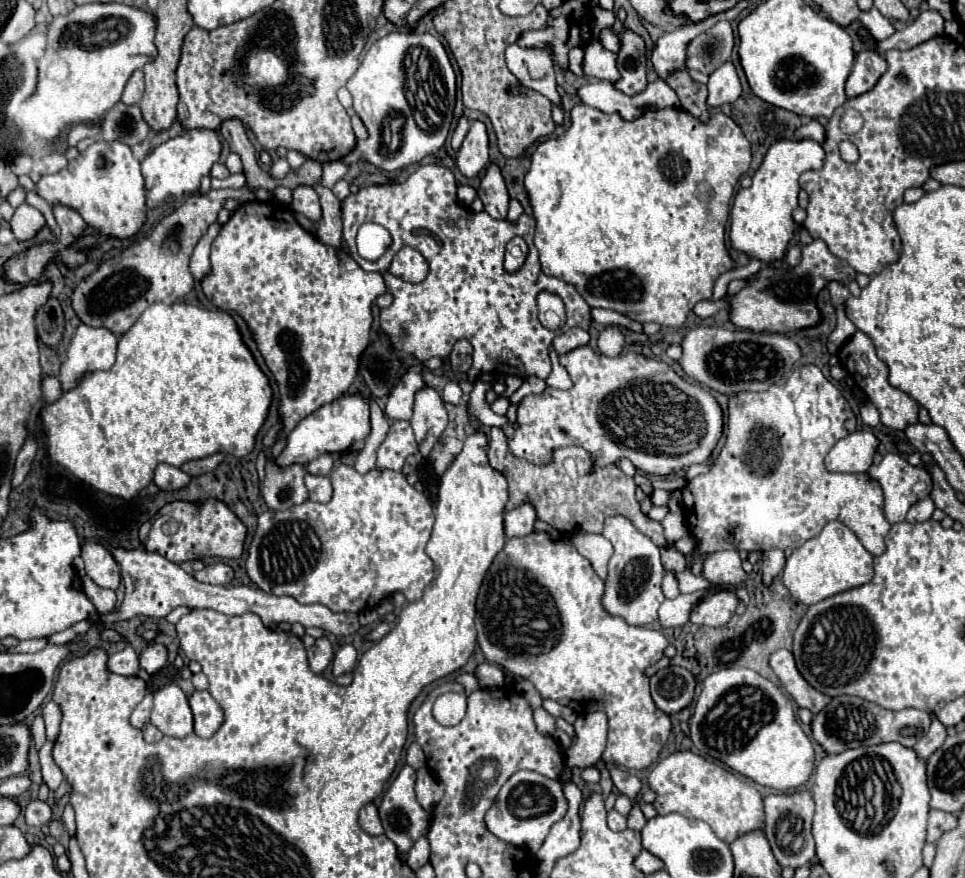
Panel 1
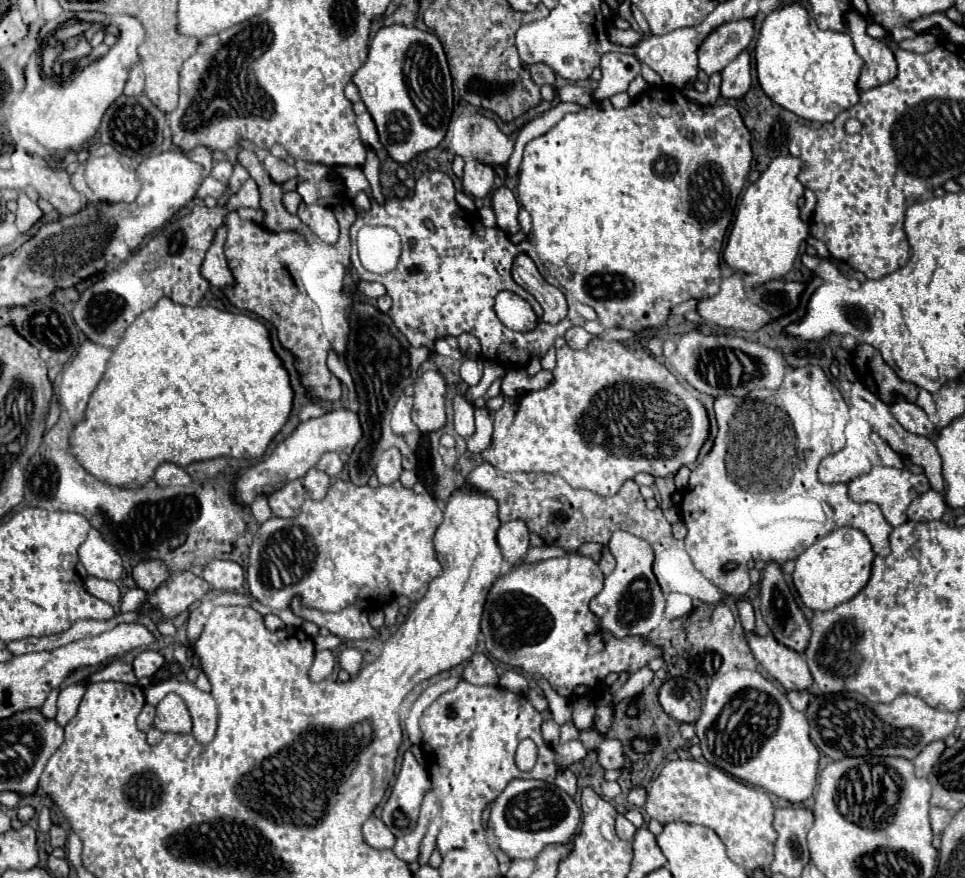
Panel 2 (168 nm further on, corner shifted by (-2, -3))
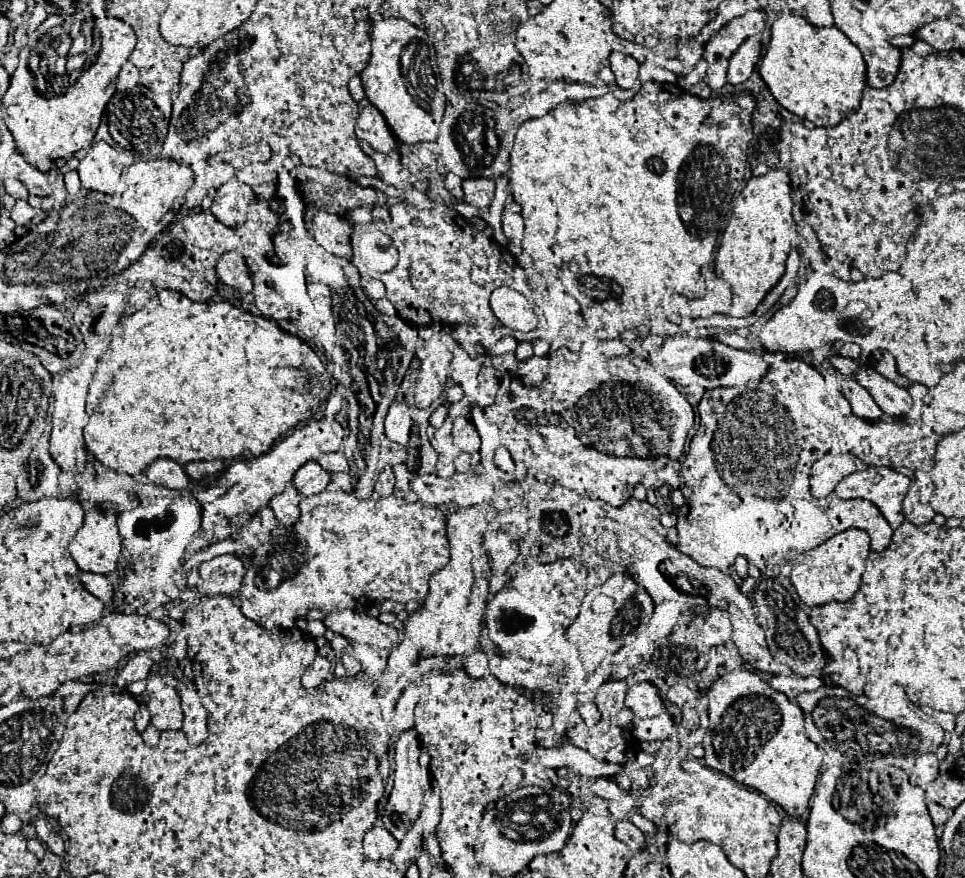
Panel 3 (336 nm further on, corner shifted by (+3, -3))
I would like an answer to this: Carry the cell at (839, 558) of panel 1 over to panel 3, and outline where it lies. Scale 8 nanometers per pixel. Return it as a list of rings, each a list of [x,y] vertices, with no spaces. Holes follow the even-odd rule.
[[[845,529],[831,535],[825,543],[799,553],[791,559],[791,583],[805,605],[825,605],[831,601],[849,601],[861,585],[863,563],[869,555],[869,535],[861,529]]]

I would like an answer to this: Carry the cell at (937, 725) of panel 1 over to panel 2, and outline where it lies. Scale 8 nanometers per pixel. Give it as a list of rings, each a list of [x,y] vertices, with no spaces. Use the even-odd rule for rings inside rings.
[[[934,741],[930,745],[926,745],[922,749],[922,753],[914,759],[914,767],[916,767],[916,777],[928,777],[928,773],[932,771],[932,767],[936,765],[936,761],[940,759],[944,751],[944,743],[942,741]]]

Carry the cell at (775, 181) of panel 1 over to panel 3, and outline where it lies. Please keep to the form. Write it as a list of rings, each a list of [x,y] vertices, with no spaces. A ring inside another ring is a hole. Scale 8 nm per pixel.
[[[775,167],[765,175],[753,177],[735,199],[731,221],[719,237],[715,255],[715,271],[733,291],[733,303],[729,307],[731,317],[751,315],[785,271],[785,259],[791,251],[791,231],[795,225],[789,183],[789,173],[783,167]]]

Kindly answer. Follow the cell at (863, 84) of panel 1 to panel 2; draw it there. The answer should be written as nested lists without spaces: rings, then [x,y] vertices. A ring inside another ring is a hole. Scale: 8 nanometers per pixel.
[[[854,7],[844,13],[844,25],[854,41],[856,53],[864,59],[858,89],[866,91],[891,81],[896,76],[896,60],[892,49],[866,33],[866,19]]]

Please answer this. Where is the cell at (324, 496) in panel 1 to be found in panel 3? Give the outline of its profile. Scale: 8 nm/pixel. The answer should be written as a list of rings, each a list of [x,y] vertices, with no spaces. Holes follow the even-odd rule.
[[[309,461],[305,463],[297,473],[295,473],[295,481],[293,481],[295,489],[309,497],[309,495],[315,495],[315,493],[321,493],[323,489],[327,489],[329,485],[329,473],[315,461]]]

